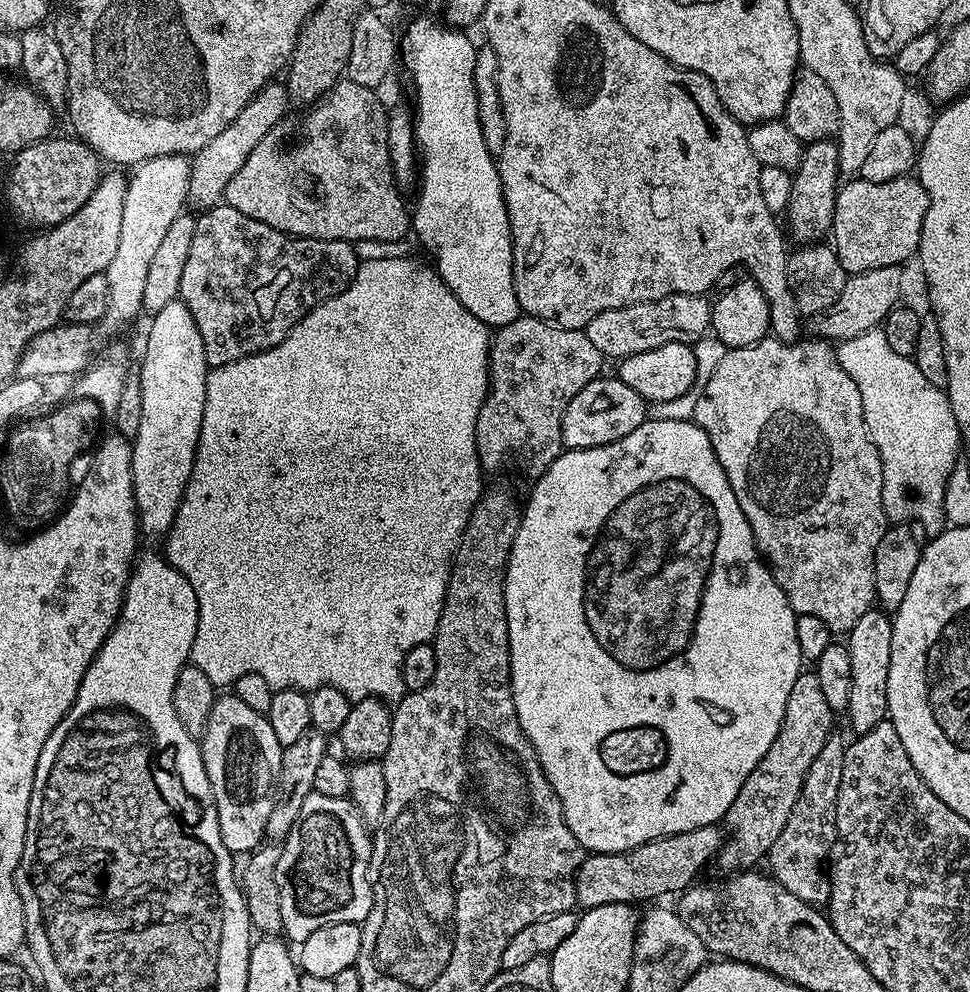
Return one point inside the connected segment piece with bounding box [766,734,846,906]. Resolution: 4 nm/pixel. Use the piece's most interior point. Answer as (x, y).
(797, 861)

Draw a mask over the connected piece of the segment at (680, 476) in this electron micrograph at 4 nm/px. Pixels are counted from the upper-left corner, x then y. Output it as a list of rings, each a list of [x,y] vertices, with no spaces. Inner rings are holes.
[[[645,419],[638,430],[626,434],[618,442],[610,442],[597,448],[574,448],[561,453],[545,472],[542,478],[535,481],[532,497],[523,501],[520,514],[518,534],[512,543],[508,569],[504,579],[504,601],[506,602],[506,618],[508,619],[508,645],[510,646],[510,670],[512,671],[512,697],[514,710],[518,714],[518,722],[530,738],[534,750],[538,754],[538,762],[544,771],[544,777],[550,782],[554,794],[558,794],[558,802],[562,802],[562,814],[566,818],[566,826],[570,826],[570,834],[578,838],[581,849],[585,853],[594,852],[625,852],[634,850],[634,846],[642,846],[646,842],[654,842],[658,838],[666,838],[670,834],[682,834],[690,830],[698,830],[702,826],[719,825],[730,810],[730,802],[738,798],[738,790],[742,790],[742,782],[750,778],[750,770],[762,762],[762,752],[774,746],[774,738],[778,738],[778,730],[786,714],[786,696],[794,687],[794,682],[802,671],[802,657],[798,650],[798,630],[796,629],[797,614],[790,606],[786,594],[772,577],[772,569],[764,563],[756,551],[754,534],[750,530],[750,522],[746,522],[746,514],[742,514],[742,506],[738,506],[738,498],[734,498],[734,490],[730,490],[730,482],[726,478],[726,470],[718,462],[714,454],[714,446],[710,446],[710,438],[706,438],[706,430],[702,430],[692,420],[654,421]]]

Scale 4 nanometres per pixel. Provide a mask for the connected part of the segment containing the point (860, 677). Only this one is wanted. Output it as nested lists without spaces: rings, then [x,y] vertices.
[[[873,606],[846,634],[846,647],[850,654],[850,702],[846,709],[848,724],[853,733],[874,730],[878,722],[888,715],[886,678],[890,678],[890,638],[892,621],[889,613]]]

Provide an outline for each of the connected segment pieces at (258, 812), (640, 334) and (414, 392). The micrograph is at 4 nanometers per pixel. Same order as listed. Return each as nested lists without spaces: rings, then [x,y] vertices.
[[[234,694],[217,695],[199,741],[206,778],[210,778],[210,790],[218,810],[218,830],[222,834],[222,842],[228,852],[251,854],[265,839],[264,831],[266,822],[270,822],[284,750],[278,738],[274,738],[274,730],[270,730],[267,715],[250,710],[250,706]]]
[[[670,294],[650,302],[627,304],[614,310],[602,310],[582,330],[598,346],[600,353],[613,361],[625,360],[630,354],[642,354],[642,350],[654,350],[654,346],[666,346],[666,342],[682,342],[693,345],[704,338],[712,327],[712,306],[707,295]]]
[[[406,255],[398,258],[359,261],[356,277],[350,282],[350,286],[346,286],[346,290],[342,290],[338,295],[331,296],[329,300],[324,300],[318,306],[314,306],[314,310],[307,312],[294,326],[294,330],[290,330],[288,337],[282,342],[278,342],[278,346],[253,356],[238,358],[226,366],[213,368],[208,373],[206,406],[202,410],[202,426],[190,482],[186,486],[172,527],[166,533],[168,541],[165,542],[162,552],[168,563],[173,564],[183,574],[186,582],[190,582],[190,586],[194,586],[194,598],[198,598],[198,634],[194,634],[190,660],[195,668],[202,670],[202,674],[206,674],[206,678],[210,678],[212,684],[232,686],[235,685],[238,678],[242,678],[242,674],[262,674],[262,678],[266,678],[266,682],[270,682],[273,690],[297,688],[300,692],[310,694],[315,688],[333,688],[342,690],[342,694],[346,694],[346,698],[353,702],[365,700],[371,696],[375,700],[396,702],[406,692],[402,682],[402,660],[406,658],[406,654],[410,654],[410,650],[414,650],[414,646],[429,643],[438,630],[438,618],[442,614],[442,606],[446,598],[448,576],[452,573],[452,558],[456,554],[456,548],[460,545],[460,539],[464,536],[470,514],[482,495],[482,487],[480,488],[482,469],[476,449],[476,423],[478,422],[478,410],[483,406],[488,393],[490,328],[478,318],[474,318],[474,314],[470,314],[470,310],[466,310],[466,306],[462,306],[462,302],[458,302],[458,298],[450,290],[450,286],[446,286],[446,282],[442,282],[442,278],[436,273],[436,269],[431,263],[423,264],[420,260],[412,259],[411,255]]]

